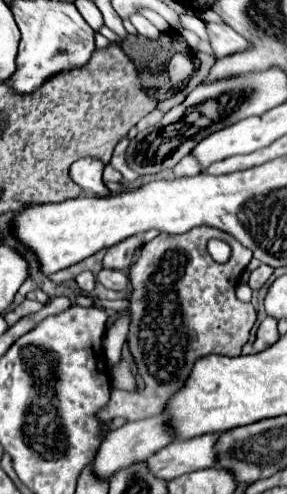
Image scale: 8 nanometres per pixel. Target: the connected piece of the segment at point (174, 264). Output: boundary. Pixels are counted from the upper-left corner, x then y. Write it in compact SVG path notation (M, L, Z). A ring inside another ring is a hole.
M194 227L182 235L160 233L142 247L138 261L130 269L132 321L128 347L144 381L144 389L114 391L108 407L100 411L100 419L110 421L112 417L124 417L136 421L160 415L168 397L184 385L196 359L210 353L240 355L256 321L256 311L252 303L236 299L234 289L250 259L250 249L214 227ZM210 239L222 239L232 247L226 263L216 263L210 257L206 249Z

